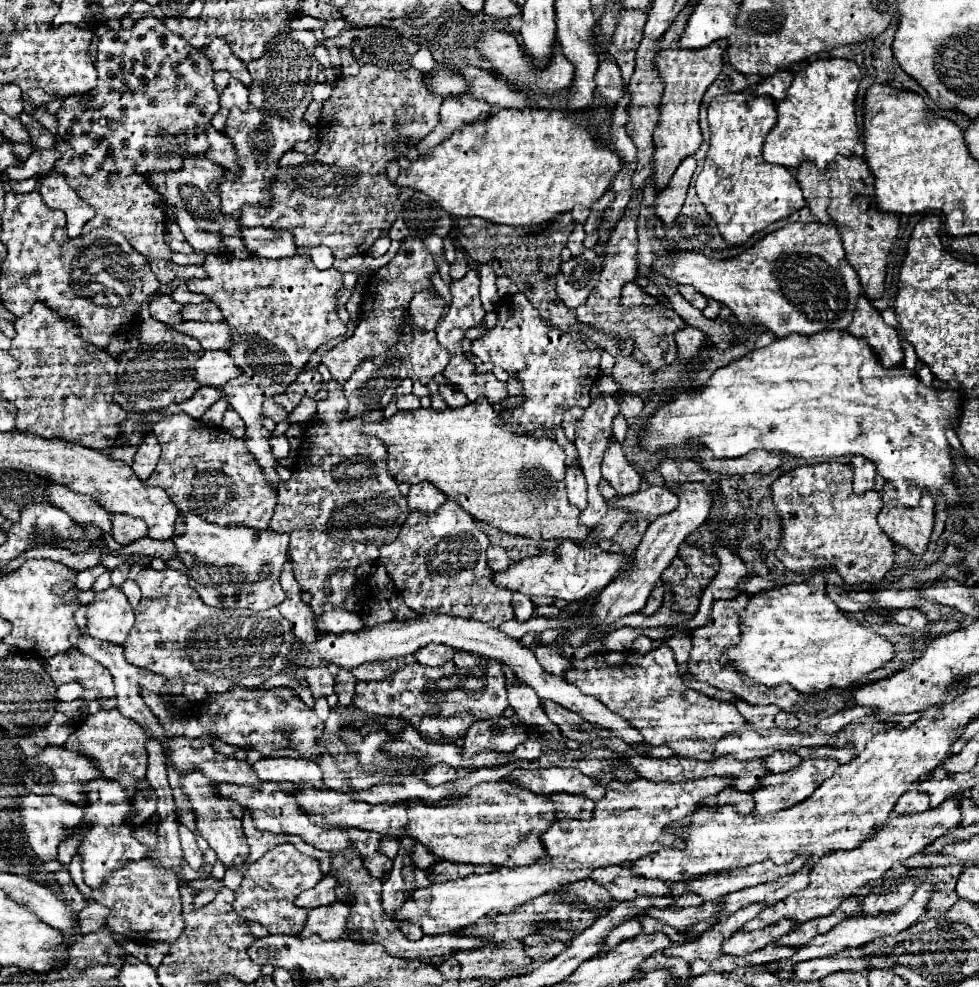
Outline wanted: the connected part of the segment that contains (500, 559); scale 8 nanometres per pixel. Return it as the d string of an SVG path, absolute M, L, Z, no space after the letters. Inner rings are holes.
M488 547L488 567L492 571L504 571L510 565L508 553L502 547Z

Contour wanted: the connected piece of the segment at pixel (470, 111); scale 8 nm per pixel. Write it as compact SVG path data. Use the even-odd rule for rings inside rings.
M464 95L464 99L448 99L448 103L442 103L440 107L440 123L434 127L434 131L428 137L418 141L420 155L440 145L448 135L452 135L452 131L460 129L462 125L474 123L478 119L484 119L490 113L492 105L482 99L474 99L472 95Z

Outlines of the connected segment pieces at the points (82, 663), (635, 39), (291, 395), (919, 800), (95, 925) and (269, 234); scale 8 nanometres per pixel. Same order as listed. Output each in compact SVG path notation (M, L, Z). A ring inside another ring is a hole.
M74 647L68 653L60 653L44 661L44 667L56 685L78 681L86 689L98 689L98 701L102 709L116 707L116 691L110 671L104 671L100 663L88 659L88 655L76 651Z
M650 9L648 11L622 11L618 15L618 23L612 35L612 43L606 45L606 51L614 57L614 61L620 67L622 79L624 79L624 89L628 87L628 81L634 73L634 59L636 59L636 49L642 41L644 33L644 23L648 21Z
M294 383L292 389L290 389L288 393L280 393L280 395L276 395L274 401L276 401L278 405L282 405L288 413L292 413L292 411L296 409L296 405L302 401L304 395L310 395L308 389L306 389L306 387L300 387L298 383Z
M912 789L912 791L908 791L908 795L898 799L894 813L896 815L912 815L912 813L922 813L926 809L928 809L928 795Z
M88 903L88 907L84 907L84 909L77 914L80 933L83 935L96 933L100 927L106 925L106 917L108 917L108 909L100 907L98 903Z
M240 227L240 239L244 247L256 257L282 259L296 253L296 245L292 243L292 235L288 235L288 231L268 231L266 227Z

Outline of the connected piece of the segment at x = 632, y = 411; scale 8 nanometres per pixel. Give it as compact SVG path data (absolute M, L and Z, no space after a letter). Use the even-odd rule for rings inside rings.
M622 393L622 403L620 403L620 413L626 417L628 425L636 423L638 413L644 409L644 401L640 399L640 395L634 393Z

